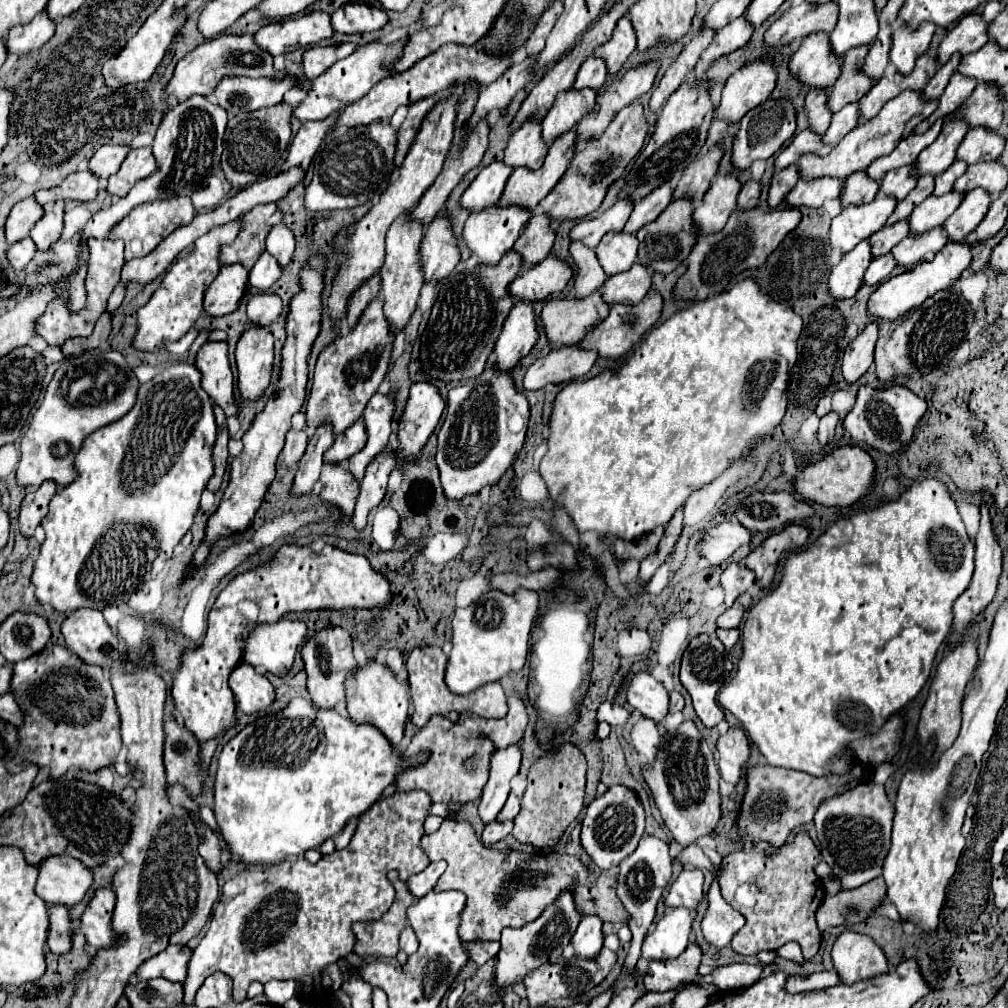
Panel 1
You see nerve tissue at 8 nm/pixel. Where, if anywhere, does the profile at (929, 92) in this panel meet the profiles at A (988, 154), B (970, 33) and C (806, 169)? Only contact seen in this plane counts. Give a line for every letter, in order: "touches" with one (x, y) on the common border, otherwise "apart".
A: apart
B: touches (950, 57)
C: touches (927, 100)

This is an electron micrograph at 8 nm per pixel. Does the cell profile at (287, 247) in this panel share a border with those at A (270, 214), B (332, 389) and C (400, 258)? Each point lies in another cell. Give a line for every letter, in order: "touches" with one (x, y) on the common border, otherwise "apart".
A: touches (269, 232)
B: apart
C: apart

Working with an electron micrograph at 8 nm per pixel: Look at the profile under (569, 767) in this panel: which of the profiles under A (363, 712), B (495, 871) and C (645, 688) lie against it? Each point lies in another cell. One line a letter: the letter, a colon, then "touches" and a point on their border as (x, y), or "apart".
A: apart
B: touches (543, 852)
C: apart

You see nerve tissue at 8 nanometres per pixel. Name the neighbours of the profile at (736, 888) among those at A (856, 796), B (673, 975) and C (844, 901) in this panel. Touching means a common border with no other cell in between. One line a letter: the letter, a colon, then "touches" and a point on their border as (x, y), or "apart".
A: touches (820, 852)
B: apart
C: touches (815, 916)

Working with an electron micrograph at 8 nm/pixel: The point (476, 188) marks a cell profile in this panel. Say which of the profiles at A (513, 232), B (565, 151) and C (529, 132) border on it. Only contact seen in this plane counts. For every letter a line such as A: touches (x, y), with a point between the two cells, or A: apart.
A: touches (483, 209)
B: touches (504, 186)
C: touches (506, 164)

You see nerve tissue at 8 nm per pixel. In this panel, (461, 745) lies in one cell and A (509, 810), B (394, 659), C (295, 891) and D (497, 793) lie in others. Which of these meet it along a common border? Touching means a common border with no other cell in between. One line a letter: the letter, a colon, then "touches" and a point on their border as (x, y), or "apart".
A: apart
B: apart
C: touches (415, 790)
D: touches (489, 764)

